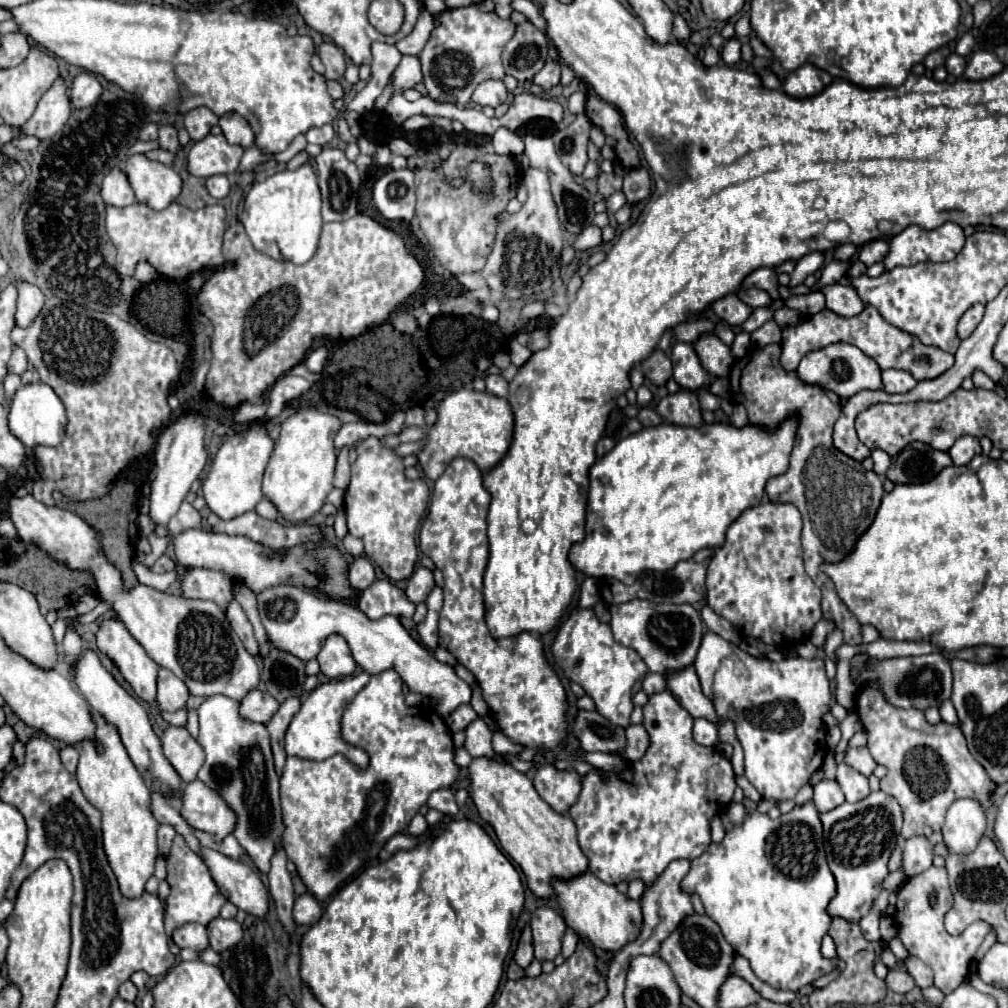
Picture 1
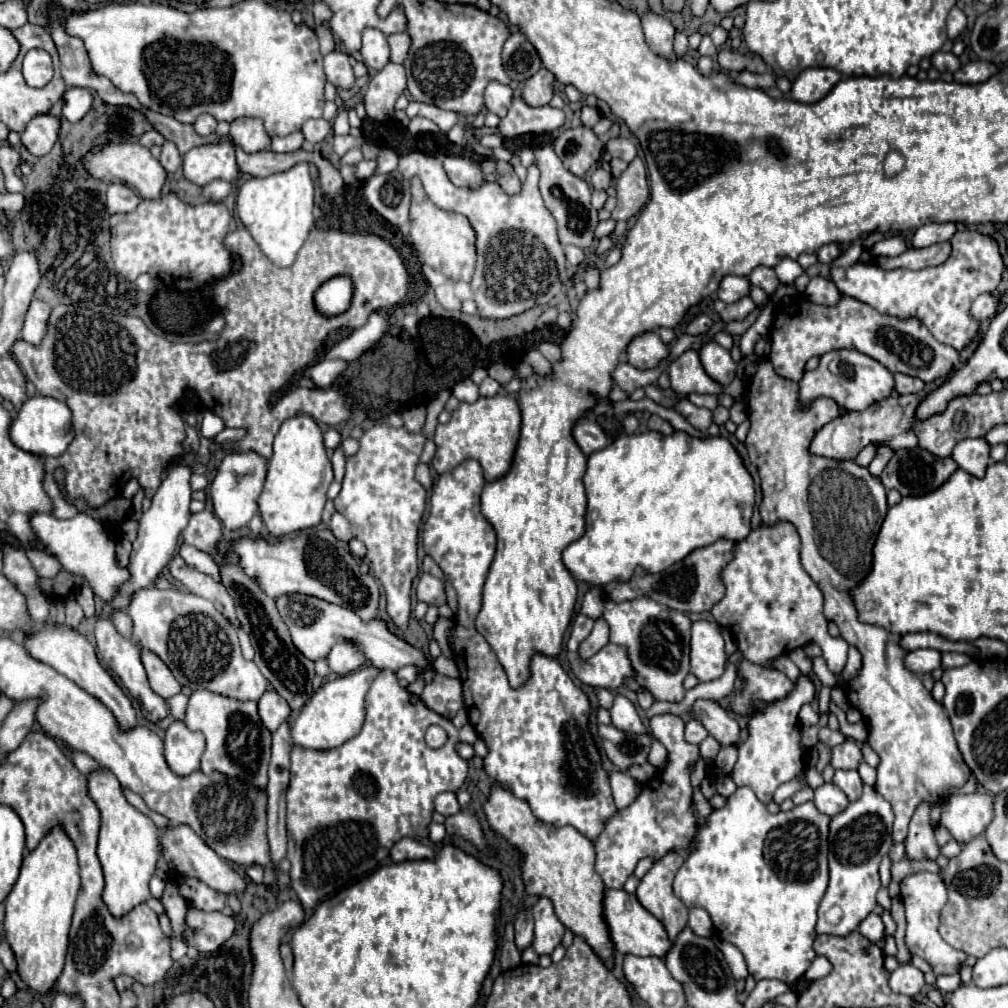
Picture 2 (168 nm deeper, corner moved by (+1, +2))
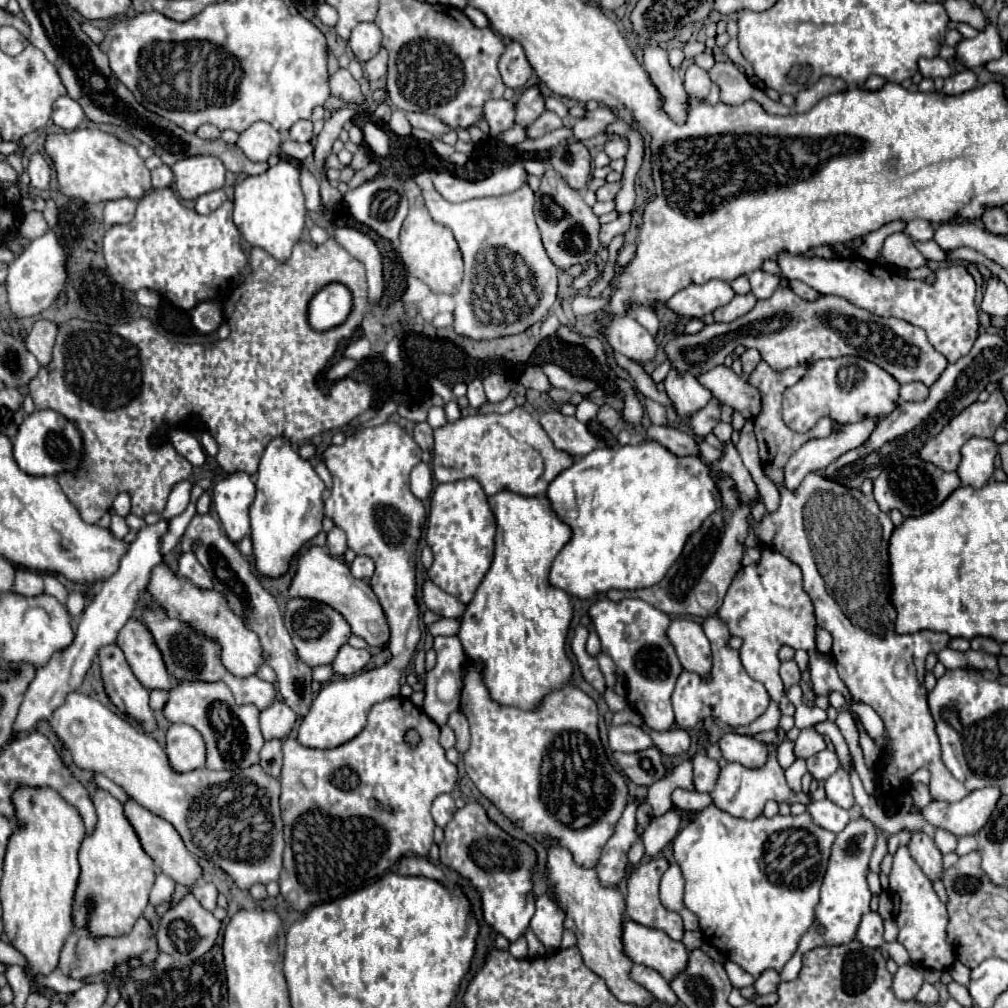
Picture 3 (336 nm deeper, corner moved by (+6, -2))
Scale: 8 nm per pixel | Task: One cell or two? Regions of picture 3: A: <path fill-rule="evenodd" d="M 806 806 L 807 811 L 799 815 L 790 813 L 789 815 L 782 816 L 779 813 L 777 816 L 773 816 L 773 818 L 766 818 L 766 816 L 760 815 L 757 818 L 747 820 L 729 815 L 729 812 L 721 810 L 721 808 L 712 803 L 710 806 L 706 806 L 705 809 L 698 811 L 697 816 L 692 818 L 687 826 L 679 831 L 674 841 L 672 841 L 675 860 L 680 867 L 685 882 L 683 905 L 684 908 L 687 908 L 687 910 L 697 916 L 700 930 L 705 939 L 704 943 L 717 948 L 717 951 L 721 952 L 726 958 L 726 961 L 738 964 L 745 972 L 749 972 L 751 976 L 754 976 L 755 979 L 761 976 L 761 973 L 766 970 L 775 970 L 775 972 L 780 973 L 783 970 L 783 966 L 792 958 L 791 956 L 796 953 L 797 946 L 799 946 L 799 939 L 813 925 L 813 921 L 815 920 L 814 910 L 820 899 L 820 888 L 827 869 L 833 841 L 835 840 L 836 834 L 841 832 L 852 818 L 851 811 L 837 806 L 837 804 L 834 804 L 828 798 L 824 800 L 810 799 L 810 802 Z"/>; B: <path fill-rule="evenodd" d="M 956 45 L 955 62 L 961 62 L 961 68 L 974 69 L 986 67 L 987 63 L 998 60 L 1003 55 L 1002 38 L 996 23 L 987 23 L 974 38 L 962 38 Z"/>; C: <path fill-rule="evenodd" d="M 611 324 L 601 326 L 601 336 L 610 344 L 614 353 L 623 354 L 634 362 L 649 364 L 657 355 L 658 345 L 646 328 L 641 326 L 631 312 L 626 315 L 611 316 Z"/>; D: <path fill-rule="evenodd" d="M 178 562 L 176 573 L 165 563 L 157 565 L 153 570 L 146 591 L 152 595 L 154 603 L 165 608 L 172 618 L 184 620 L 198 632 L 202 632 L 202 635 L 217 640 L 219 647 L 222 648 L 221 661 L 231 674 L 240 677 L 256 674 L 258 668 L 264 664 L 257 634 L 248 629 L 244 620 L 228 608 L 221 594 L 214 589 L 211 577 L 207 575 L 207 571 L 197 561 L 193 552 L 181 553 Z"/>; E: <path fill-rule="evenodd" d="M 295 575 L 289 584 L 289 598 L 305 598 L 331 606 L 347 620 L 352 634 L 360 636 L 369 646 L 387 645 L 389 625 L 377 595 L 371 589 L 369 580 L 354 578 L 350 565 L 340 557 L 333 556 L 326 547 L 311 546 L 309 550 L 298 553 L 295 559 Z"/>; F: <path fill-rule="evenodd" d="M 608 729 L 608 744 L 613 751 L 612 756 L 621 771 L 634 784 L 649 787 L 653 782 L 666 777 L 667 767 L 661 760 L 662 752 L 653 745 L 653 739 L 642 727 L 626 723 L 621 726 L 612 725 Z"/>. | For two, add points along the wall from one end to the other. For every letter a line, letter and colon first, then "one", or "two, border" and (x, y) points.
A: two, border (807, 810), (812, 820), (818, 826), (835, 834)
B: one
C: one
D: two, border (175, 574), (188, 579), (200, 589), (213, 589)
E: one
F: two, border (654, 745), (636, 751), (613, 751)

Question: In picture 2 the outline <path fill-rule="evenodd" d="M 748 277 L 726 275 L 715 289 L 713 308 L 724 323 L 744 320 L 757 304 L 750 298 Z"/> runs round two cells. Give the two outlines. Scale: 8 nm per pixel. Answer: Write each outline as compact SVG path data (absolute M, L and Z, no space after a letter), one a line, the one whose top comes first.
M726 275L722 277L722 280L719 280L714 298L730 304L750 295L750 286L748 277Z
M749 295L740 298L740 300L734 301L730 304L722 302L722 300L719 300L717 298L713 299L713 308L724 323L744 320L744 318L746 318L746 316L748 316L750 312L753 312L753 310L755 310L757 307L757 304L755 304L755 302L752 301L752 298L750 298Z

